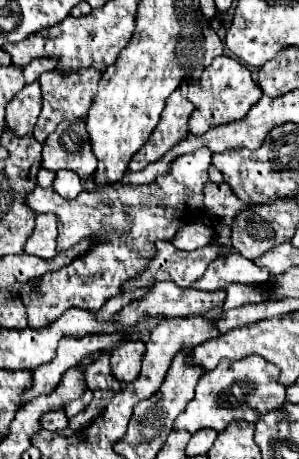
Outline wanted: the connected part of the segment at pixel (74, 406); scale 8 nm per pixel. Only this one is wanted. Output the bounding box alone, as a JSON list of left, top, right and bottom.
[64,389,92,419]

